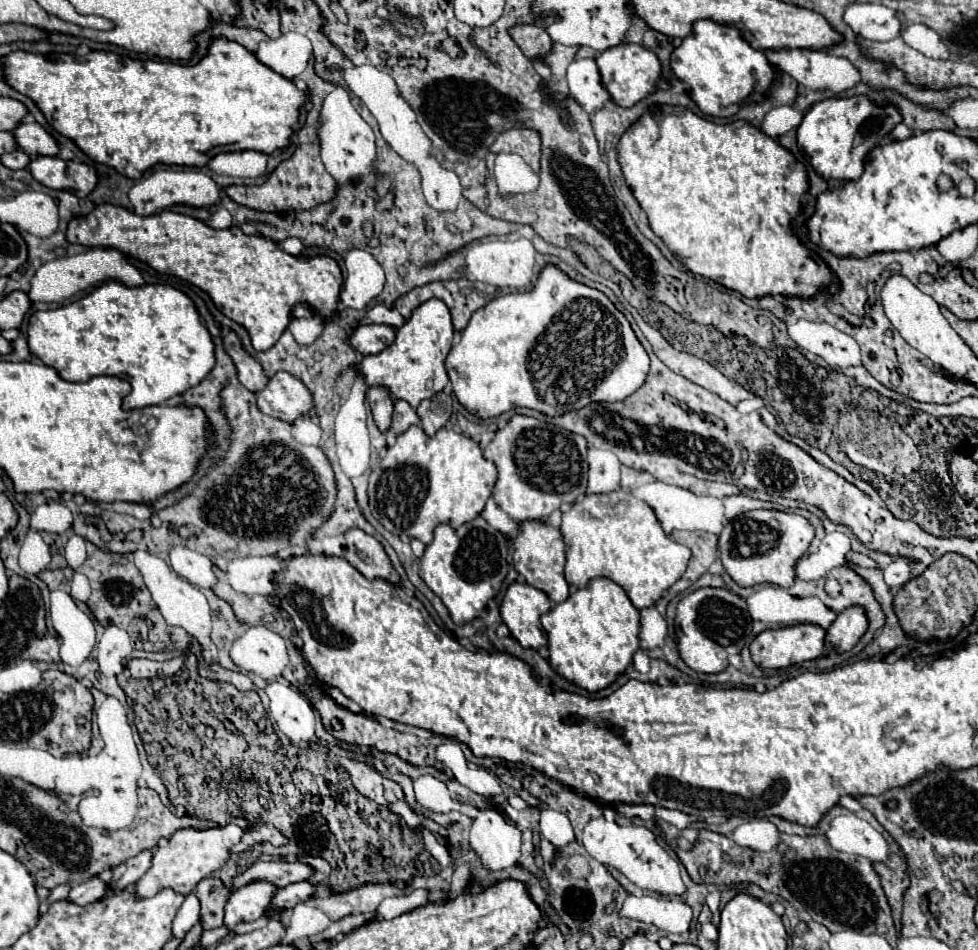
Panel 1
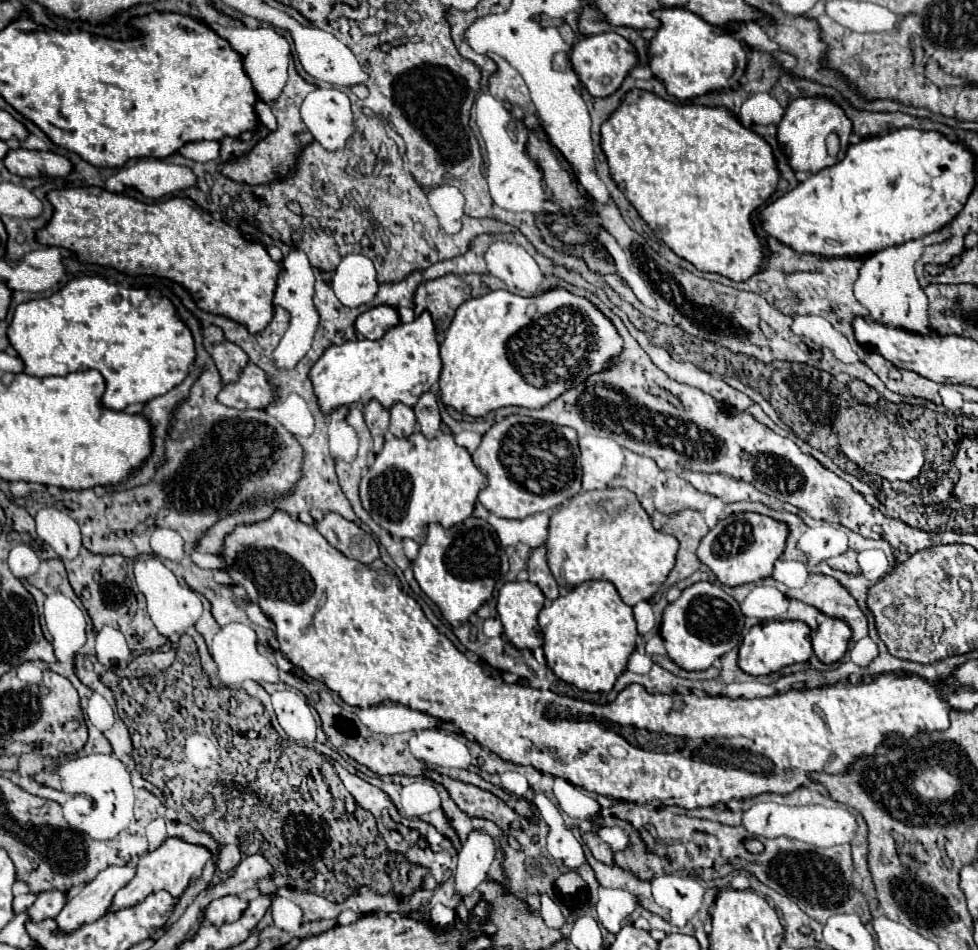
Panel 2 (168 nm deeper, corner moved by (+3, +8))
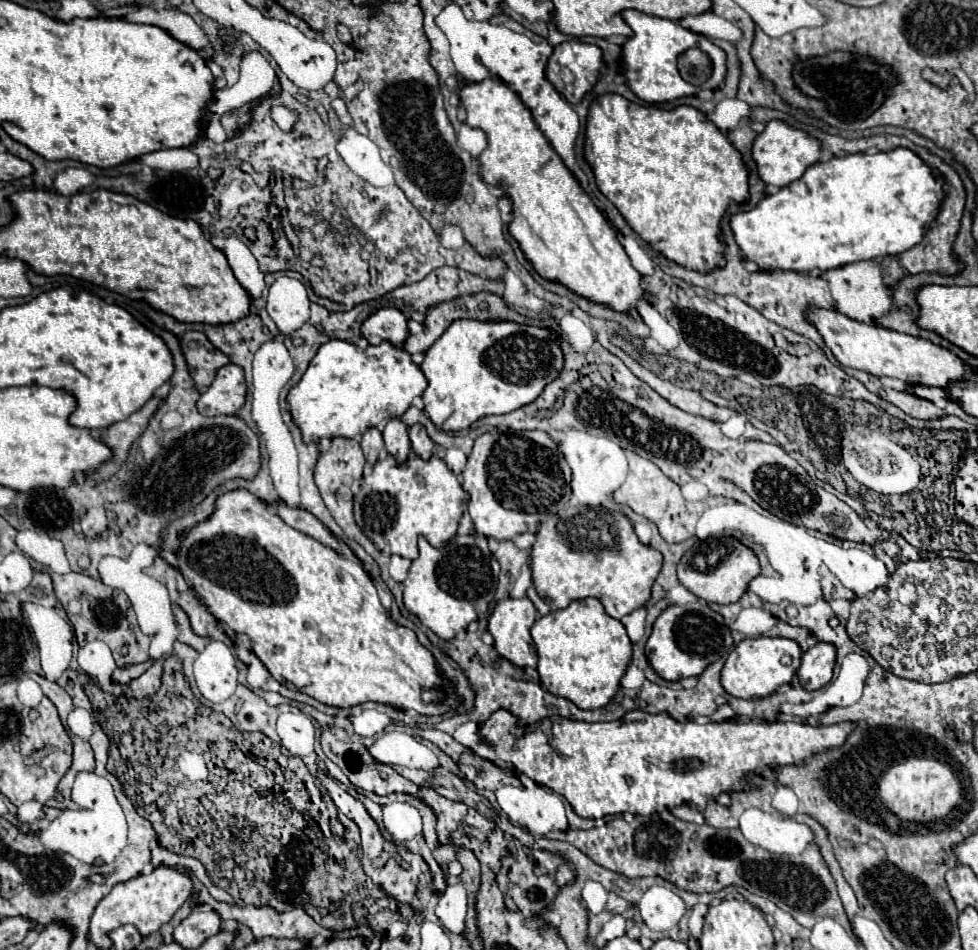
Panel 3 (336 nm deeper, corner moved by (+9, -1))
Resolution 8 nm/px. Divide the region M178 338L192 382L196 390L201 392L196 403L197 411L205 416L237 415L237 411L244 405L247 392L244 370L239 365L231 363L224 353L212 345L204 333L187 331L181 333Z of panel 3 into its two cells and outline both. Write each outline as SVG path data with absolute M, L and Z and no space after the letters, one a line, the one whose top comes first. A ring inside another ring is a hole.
M187 331L181 333L178 338L192 382L198 392L203 392L214 381L219 367L228 365L231 361L212 345L204 333Z
M228 363L219 367L212 384L201 392L196 409L205 416L237 415L244 405L246 392L244 370Z

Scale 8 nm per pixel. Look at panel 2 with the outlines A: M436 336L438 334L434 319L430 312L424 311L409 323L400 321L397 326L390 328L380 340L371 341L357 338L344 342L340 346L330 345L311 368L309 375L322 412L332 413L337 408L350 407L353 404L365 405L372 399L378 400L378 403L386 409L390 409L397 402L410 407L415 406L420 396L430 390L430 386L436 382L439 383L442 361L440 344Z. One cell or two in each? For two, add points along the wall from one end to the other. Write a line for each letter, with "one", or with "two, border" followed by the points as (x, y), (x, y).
A: one

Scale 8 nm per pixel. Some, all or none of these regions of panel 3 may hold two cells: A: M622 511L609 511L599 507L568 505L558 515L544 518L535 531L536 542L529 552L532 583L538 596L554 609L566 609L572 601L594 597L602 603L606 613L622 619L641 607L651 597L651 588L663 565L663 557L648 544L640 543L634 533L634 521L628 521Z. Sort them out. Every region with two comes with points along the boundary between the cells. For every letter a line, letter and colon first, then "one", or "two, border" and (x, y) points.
A: one

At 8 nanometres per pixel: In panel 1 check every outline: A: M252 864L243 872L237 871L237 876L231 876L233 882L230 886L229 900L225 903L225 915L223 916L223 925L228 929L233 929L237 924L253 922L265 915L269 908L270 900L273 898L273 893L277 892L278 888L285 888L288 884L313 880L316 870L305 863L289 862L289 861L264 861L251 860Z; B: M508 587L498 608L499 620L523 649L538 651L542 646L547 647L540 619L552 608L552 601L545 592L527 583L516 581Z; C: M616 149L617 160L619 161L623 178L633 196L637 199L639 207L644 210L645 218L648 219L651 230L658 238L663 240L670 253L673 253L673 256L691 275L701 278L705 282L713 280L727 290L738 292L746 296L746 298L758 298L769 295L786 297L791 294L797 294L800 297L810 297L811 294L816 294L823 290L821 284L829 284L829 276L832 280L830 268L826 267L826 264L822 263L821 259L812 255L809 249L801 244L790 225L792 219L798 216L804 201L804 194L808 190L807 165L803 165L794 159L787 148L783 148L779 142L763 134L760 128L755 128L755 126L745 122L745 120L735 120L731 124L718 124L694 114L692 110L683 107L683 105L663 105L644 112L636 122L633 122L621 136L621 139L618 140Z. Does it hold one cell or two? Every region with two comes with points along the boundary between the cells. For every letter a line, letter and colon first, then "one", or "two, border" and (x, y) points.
A: two, border (277, 888), (264, 879), (259, 879), (256, 882), (247, 883), (231, 890)
B: one
C: one

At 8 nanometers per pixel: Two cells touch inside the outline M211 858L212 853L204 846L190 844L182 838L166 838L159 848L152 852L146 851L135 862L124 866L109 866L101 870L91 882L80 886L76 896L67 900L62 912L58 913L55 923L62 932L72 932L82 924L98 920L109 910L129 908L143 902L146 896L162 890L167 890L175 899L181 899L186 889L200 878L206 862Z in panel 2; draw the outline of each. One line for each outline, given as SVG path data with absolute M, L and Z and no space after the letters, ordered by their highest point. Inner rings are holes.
M166 838L159 848L152 850L152 852L146 851L143 856L136 858L136 875L124 888L120 888L116 892L112 900L111 910L129 908L143 902L146 896L162 890L167 890L175 899L181 899L186 889L200 878L206 862L211 858L213 858L212 853L204 846L190 844L182 838Z
M136 862L124 866L109 866L101 870L91 882L78 888L76 896L67 900L55 923L62 932L72 932L82 924L98 920L111 910L114 895L136 875Z

